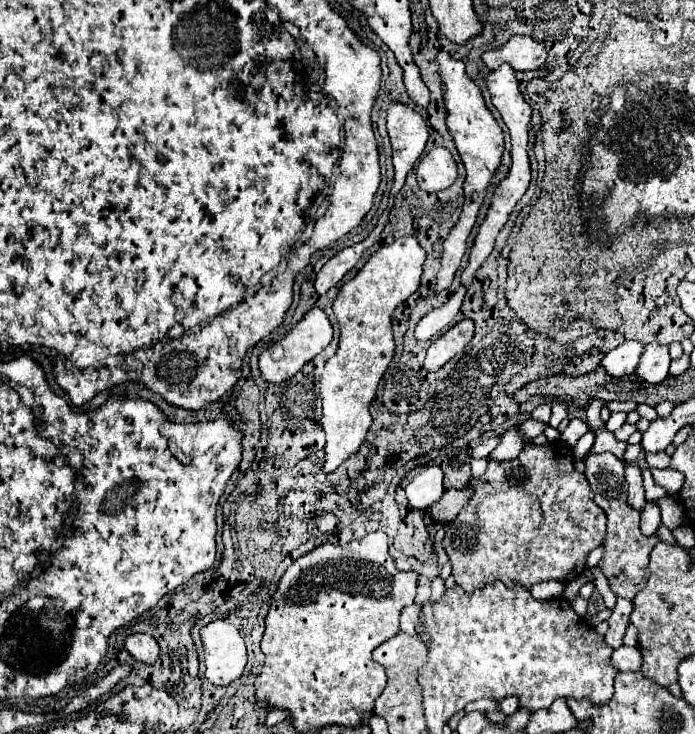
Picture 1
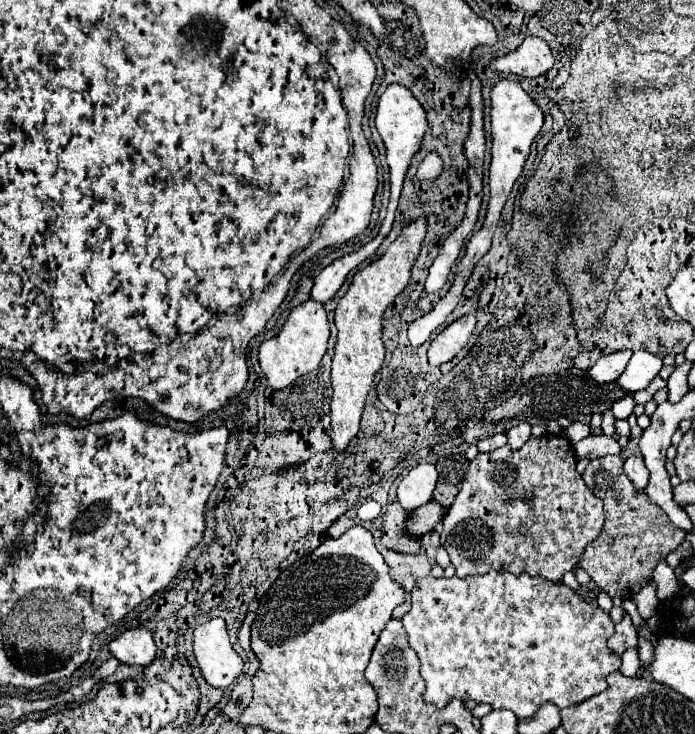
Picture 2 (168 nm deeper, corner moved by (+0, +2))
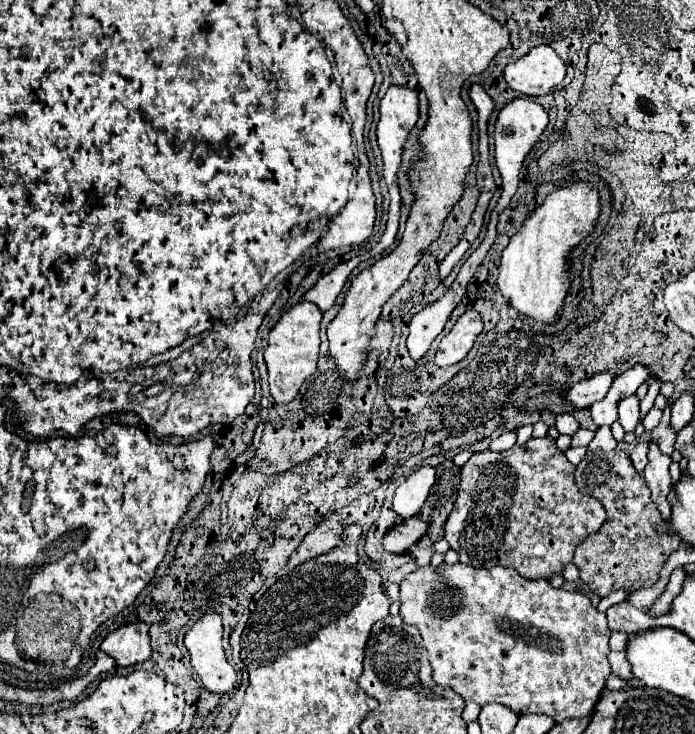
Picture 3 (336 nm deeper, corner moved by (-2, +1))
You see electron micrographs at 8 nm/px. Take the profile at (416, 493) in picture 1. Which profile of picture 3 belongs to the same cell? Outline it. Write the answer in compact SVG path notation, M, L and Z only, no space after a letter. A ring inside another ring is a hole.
M419 467L415 473L411 473L407 481L399 485L395 491L395 497L393 497L395 513L403 519L415 517L423 507L433 483L435 483L433 467Z

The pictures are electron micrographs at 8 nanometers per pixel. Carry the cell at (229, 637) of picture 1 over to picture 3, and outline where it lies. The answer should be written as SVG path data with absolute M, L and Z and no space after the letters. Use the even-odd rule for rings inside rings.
M205 613L205 615L201 615L197 619L197 623L185 633L185 647L189 651L193 669L201 677L205 689L211 691L211 693L219 693L219 695L229 693L231 689L235 689L235 683L237 683L235 669L225 659L221 637L223 637L223 625L221 625L221 617L217 613Z

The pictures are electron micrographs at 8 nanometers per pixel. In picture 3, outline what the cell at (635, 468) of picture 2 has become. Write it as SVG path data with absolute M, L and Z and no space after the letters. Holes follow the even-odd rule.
M639 441L635 447L633 447L633 451L631 451L631 461L633 461L633 465L635 465L635 469L639 471L639 473L643 473L643 469L645 469L645 465L647 465L647 453L649 453L649 443L647 441Z

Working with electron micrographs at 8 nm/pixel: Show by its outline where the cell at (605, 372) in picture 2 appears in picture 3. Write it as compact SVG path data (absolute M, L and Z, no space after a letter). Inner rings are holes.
M599 373L591 379L585 379L581 383L575 383L567 393L565 393L565 403L573 405L575 411L591 407L595 401L601 401L609 387L611 387L613 375L611 373Z

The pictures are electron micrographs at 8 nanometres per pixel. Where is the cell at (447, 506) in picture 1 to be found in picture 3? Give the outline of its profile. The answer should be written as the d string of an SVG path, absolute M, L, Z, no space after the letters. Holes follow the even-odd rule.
M417 515L405 519L385 535L383 549L389 553L405 553L411 545L415 545L425 535L425 531L427 531L427 523L421 521Z

